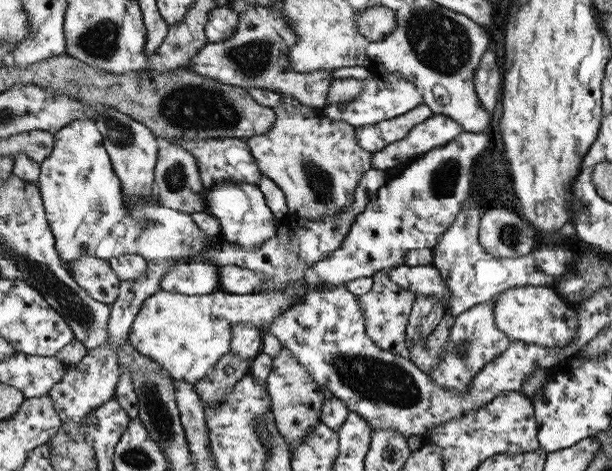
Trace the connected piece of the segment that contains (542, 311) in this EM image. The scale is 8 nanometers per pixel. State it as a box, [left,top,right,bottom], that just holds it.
[494,286,577,347]

